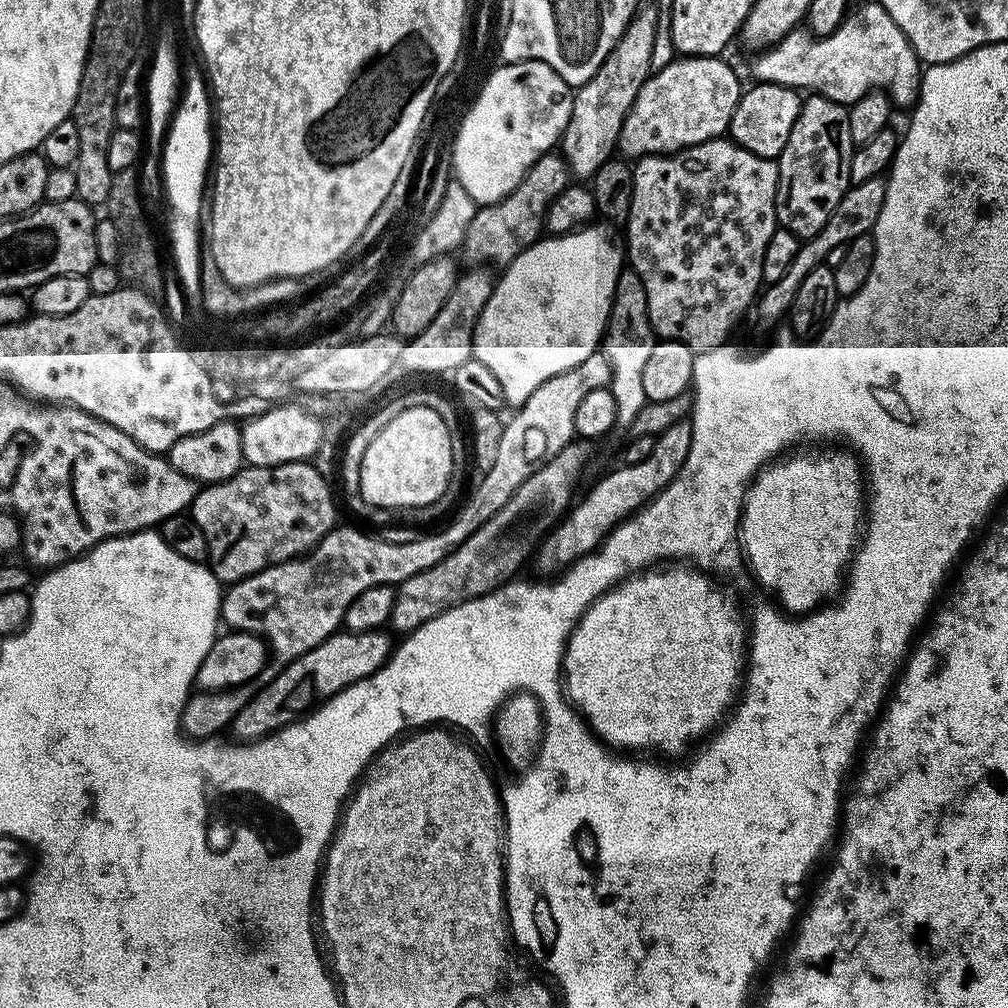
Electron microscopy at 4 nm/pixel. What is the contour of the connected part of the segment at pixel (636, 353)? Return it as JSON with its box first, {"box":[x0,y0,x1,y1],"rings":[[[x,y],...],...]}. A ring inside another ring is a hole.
{"box":[602,270,658,426],"rings":[[[631,270],[621,271],[618,282],[614,286],[614,298],[608,315],[608,327],[604,330],[602,351],[610,362],[612,371],[611,390],[614,394],[614,406],[618,406],[616,423],[620,426],[631,426],[638,414],[649,403],[646,390],[642,387],[642,373],[646,361],[650,358],[654,346],[658,343],[648,317],[646,302],[646,286],[642,286],[642,278]]]}

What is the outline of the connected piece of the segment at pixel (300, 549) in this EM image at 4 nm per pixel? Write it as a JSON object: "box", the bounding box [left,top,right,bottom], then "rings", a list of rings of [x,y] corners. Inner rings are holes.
{"box":[190,460,337,585],"rings":[[[295,460],[273,468],[245,466],[229,480],[201,487],[197,491],[196,497],[192,499],[190,515],[194,522],[198,522],[202,534],[206,534],[207,563],[221,585],[239,585],[247,576],[307,554],[318,542],[322,542],[331,528],[337,527],[336,504],[332,501],[332,492],[323,474],[314,465],[312,462]]]}

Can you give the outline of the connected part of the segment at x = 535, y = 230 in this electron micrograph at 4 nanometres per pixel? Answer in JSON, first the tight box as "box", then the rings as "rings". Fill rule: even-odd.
{"box":[462,152,570,266],"rings":[[[556,152],[543,155],[524,176],[522,182],[497,204],[477,207],[474,218],[464,235],[462,253],[472,266],[507,266],[541,237],[544,212],[553,198],[570,183],[567,162]]]}

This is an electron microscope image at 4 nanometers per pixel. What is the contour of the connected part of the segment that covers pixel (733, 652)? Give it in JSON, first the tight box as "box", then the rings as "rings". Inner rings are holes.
{"box":[564,566,746,756],"rings":[[[653,566],[637,572],[627,580],[621,580],[616,587],[603,592],[576,621],[576,629],[570,634],[568,647],[564,649],[564,695],[572,703],[572,707],[584,717],[592,733],[609,748],[623,750],[628,754],[661,752],[664,756],[680,756],[687,744],[695,745],[695,740],[699,736],[707,737],[721,723],[722,718],[729,715],[730,709],[738,699],[742,677],[746,671],[746,620],[745,617],[744,620],[740,617],[735,602],[712,580],[715,579],[711,575],[705,574],[695,566]]]}

